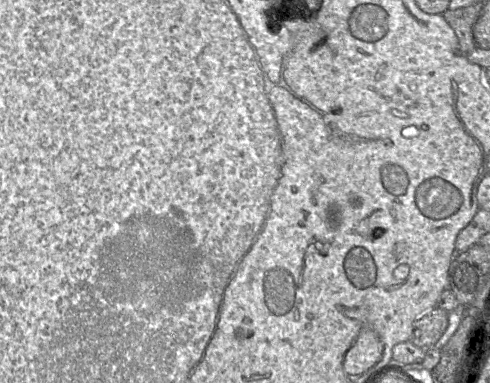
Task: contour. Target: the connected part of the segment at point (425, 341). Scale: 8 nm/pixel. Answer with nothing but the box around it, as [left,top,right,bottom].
[410,306,448,349]

